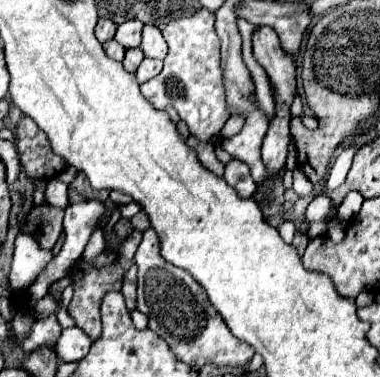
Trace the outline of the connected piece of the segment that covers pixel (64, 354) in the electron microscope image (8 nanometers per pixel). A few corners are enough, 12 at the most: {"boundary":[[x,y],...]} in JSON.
{"boundary":[[79,327],[63,329],[55,353],[61,361],[79,361],[93,339]]}

